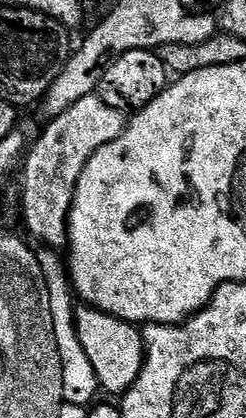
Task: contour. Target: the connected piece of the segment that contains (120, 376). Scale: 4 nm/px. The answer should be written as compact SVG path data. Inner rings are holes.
M80 304L75 310L75 326L77 339L81 339L81 347L85 347L85 355L89 355L93 371L97 371L100 390L104 394L128 393L143 370L145 342L140 326L117 319L108 313L100 313L94 305L85 304Z

